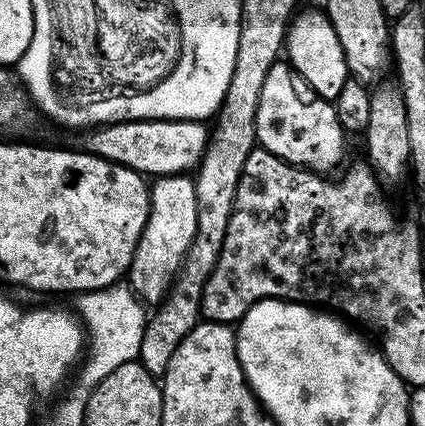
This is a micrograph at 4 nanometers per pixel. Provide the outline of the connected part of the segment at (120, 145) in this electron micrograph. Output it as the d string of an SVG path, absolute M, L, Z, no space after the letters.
M119 121L95 130L98 132L91 137L89 150L115 165L129 167L146 177L178 177L195 162L194 167L207 150L208 137L206 139L206 131L202 127L205 126L198 121Z

